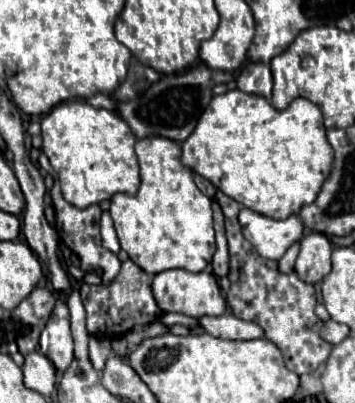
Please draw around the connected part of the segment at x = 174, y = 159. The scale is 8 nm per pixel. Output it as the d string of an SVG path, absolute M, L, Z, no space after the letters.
M169 138L137 140L135 152L141 166L141 186L135 196L115 194L109 213L129 258L149 274L171 268L201 272L215 252L211 200L195 186L191 170L181 162L181 146Z

